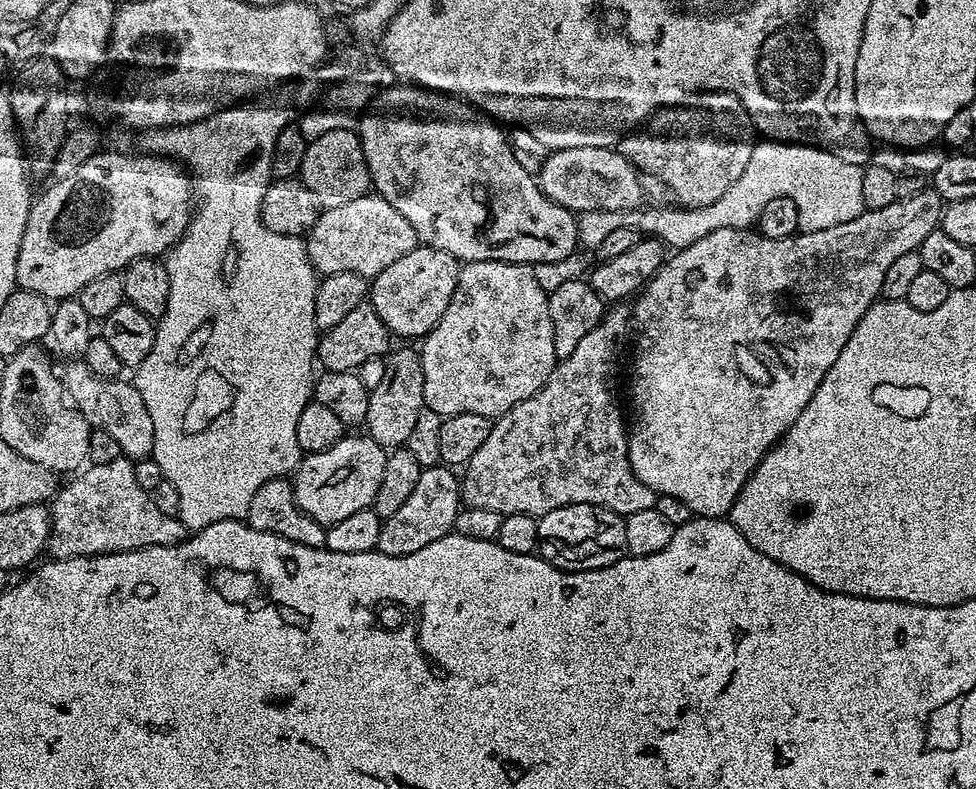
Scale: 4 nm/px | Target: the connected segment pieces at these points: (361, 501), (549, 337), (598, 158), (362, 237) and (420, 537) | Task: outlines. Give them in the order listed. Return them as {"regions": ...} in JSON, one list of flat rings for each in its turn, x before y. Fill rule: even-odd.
{"regions":[[[367,434,345,435,333,448,325,452,309,452,301,459,294,473,294,487,298,506,310,518,322,525,337,524,349,514,372,507,386,470,388,452]],[[469,260,458,274,454,298,446,306,446,314,423,337,418,351,424,375,424,407,434,410,441,418,454,414,482,414,495,418,506,414,518,402,533,396,556,369,554,322,550,322,548,293,538,286,534,267,487,260]],[[578,146,577,148,557,148,543,157,538,169,538,183,546,198,558,206,569,208,571,212,628,212,631,208,640,210,649,203,645,177,639,168,635,168,615,147]],[[365,194,362,198,354,198,354,202,323,209,320,217,314,222,311,232,307,233,306,243,308,260,321,277,353,272,371,278,386,270,386,266,398,262,402,254,410,254,410,250,418,247,414,226,410,226,410,222,406,222,406,218,402,218,402,214,398,214,398,210,394,210,394,206,386,202,386,198,375,194]],[[437,466,423,469,414,485,410,498,388,520,383,521,378,534,375,551,387,556,405,556,414,554,414,550,422,550,422,546,430,546,430,542,438,542,438,538,449,535,456,527,456,515,462,507,460,495,461,477,456,476,451,467]]]}

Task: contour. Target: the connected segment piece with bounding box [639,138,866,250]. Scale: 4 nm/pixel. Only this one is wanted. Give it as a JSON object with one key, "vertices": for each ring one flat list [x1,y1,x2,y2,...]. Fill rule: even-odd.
{"vertices":[[764,138,757,143,750,154,750,162,746,162,746,170,742,170,738,182,726,190,723,200,701,208,648,206,639,213,639,227,649,237,661,240,669,249,679,250,694,246,698,238,706,238,706,234,714,234,714,230,722,227,751,229,759,221,766,202,773,198,790,198,794,206,798,206,800,232,830,230,830,226,842,226,842,222,850,222,865,212,863,173,861,165,842,162,842,158,824,148]]}

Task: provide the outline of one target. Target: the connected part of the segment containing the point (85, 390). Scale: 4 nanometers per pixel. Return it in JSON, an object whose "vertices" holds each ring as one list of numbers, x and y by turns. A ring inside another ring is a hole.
{"vertices":[[68,362,62,368,62,383,67,399,71,407,80,412,86,418,86,422,92,428,104,428,115,440,118,441,121,453,127,459,135,462,151,457,154,450,154,421,150,419,150,413,146,411,146,402,142,402,142,394,138,394,135,383,124,381,124,378,109,378,94,374,92,369,83,362]]}

